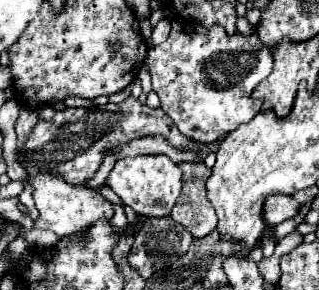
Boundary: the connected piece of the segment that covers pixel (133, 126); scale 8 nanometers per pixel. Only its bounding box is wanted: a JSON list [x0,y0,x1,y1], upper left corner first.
[17,96,197,184]

